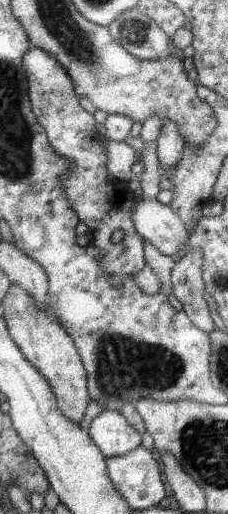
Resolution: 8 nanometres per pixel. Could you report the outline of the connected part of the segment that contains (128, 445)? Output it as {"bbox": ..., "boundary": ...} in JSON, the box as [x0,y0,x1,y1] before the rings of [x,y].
{"bbox":[87,410,141,457],"boundary":[[[102,410],[91,420],[87,431],[106,457],[125,455],[141,443],[139,432],[127,424],[119,411]]]}

